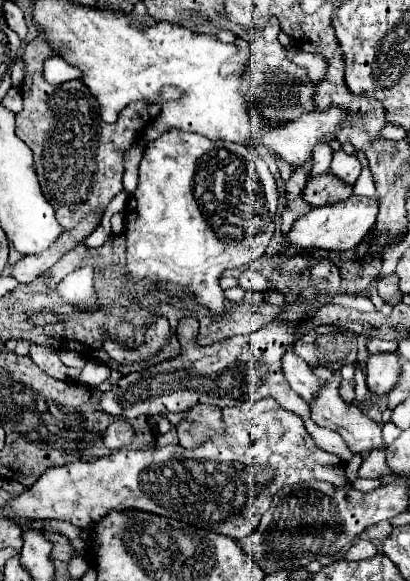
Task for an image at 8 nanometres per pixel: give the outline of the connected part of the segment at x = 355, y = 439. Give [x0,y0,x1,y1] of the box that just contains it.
[310,376,386,454]

